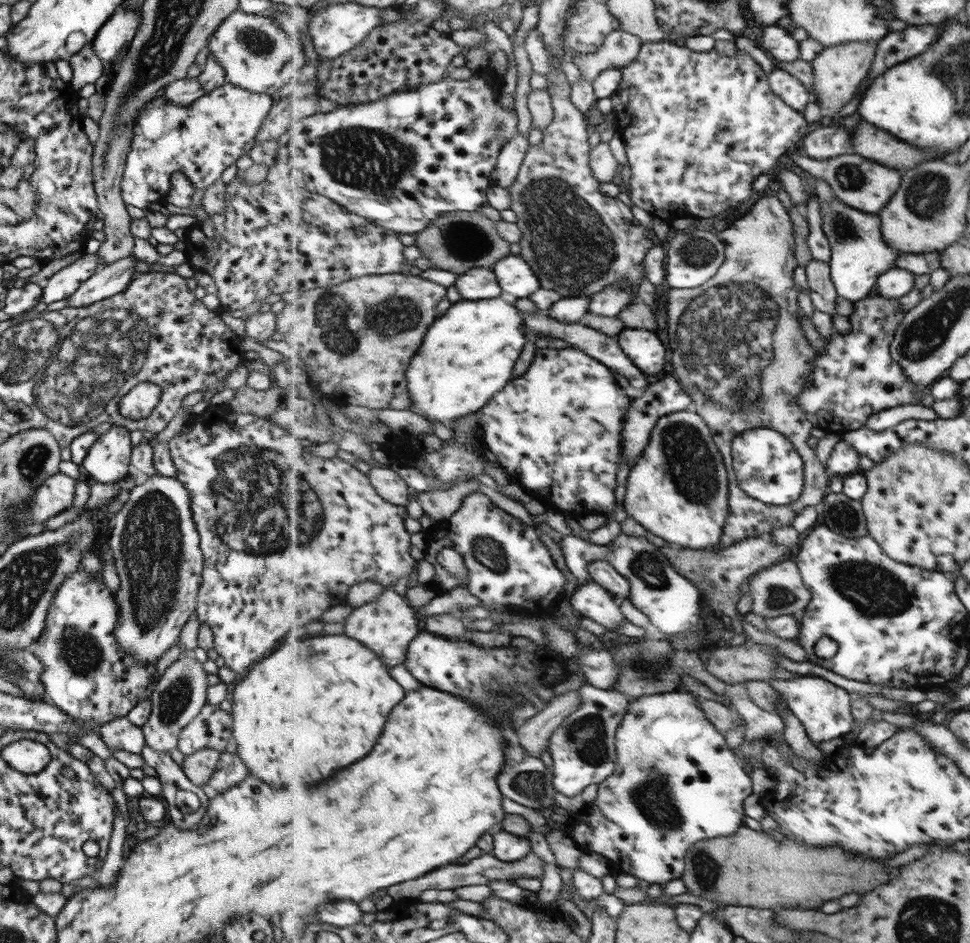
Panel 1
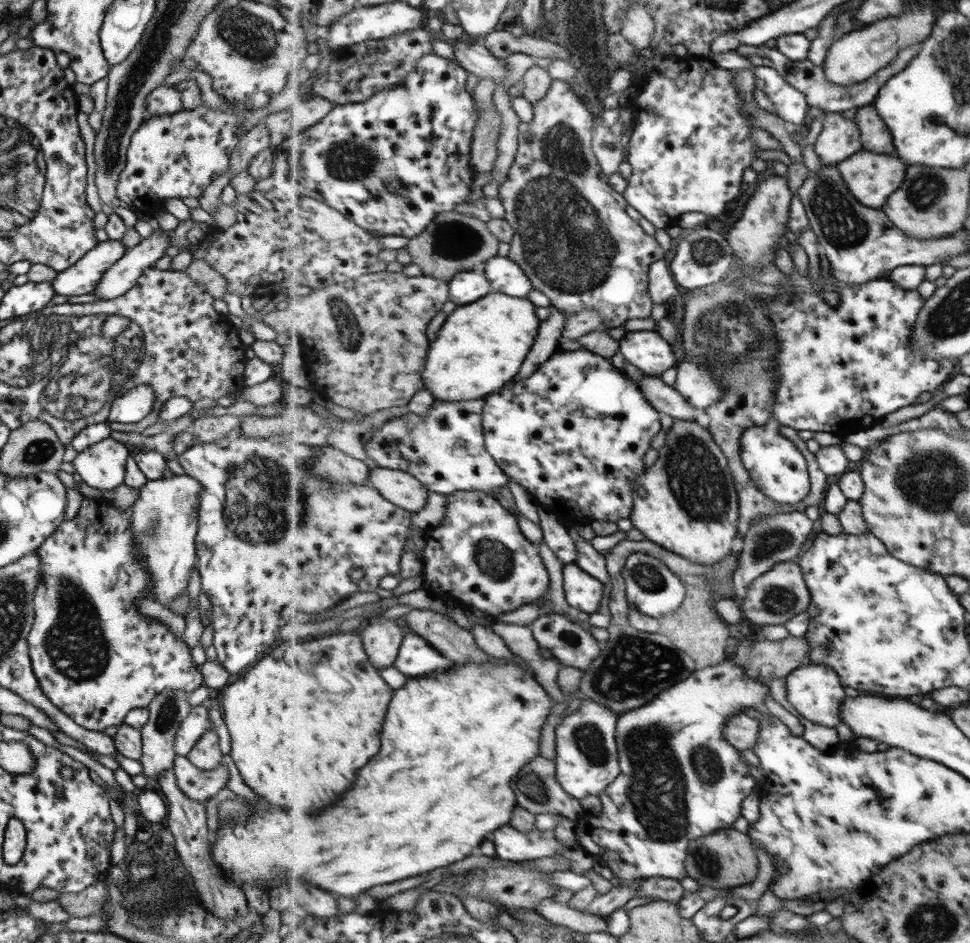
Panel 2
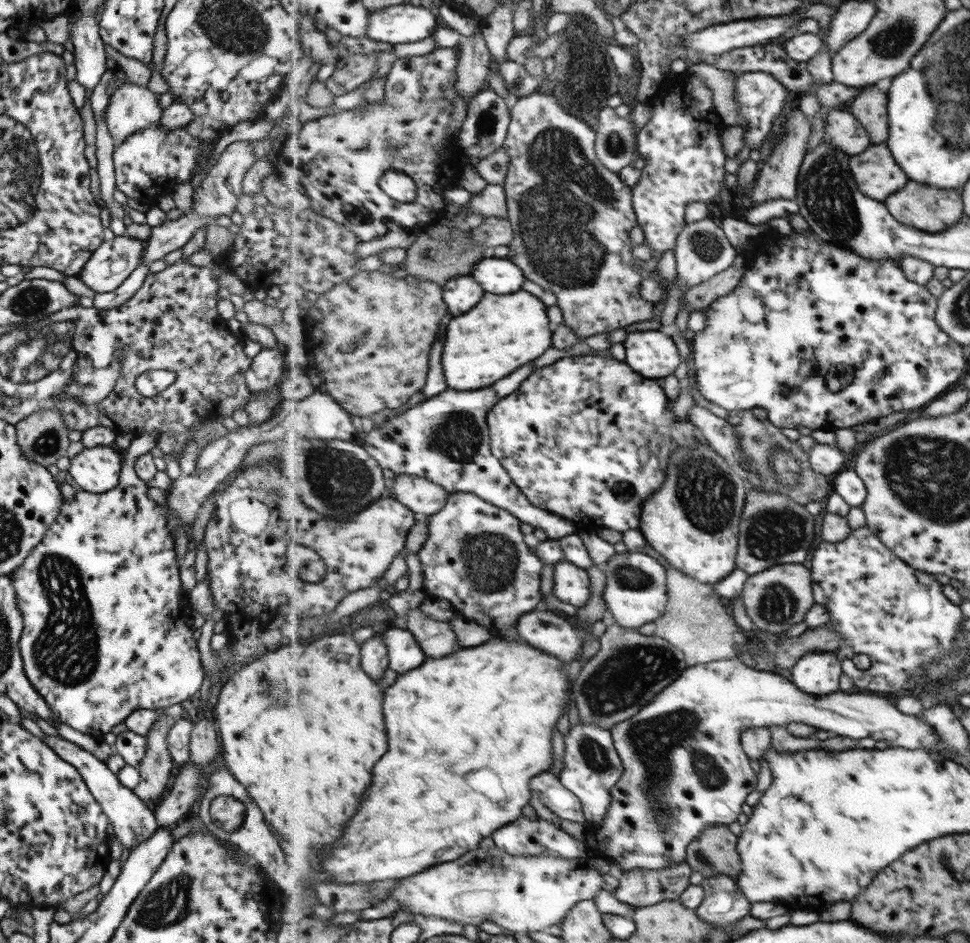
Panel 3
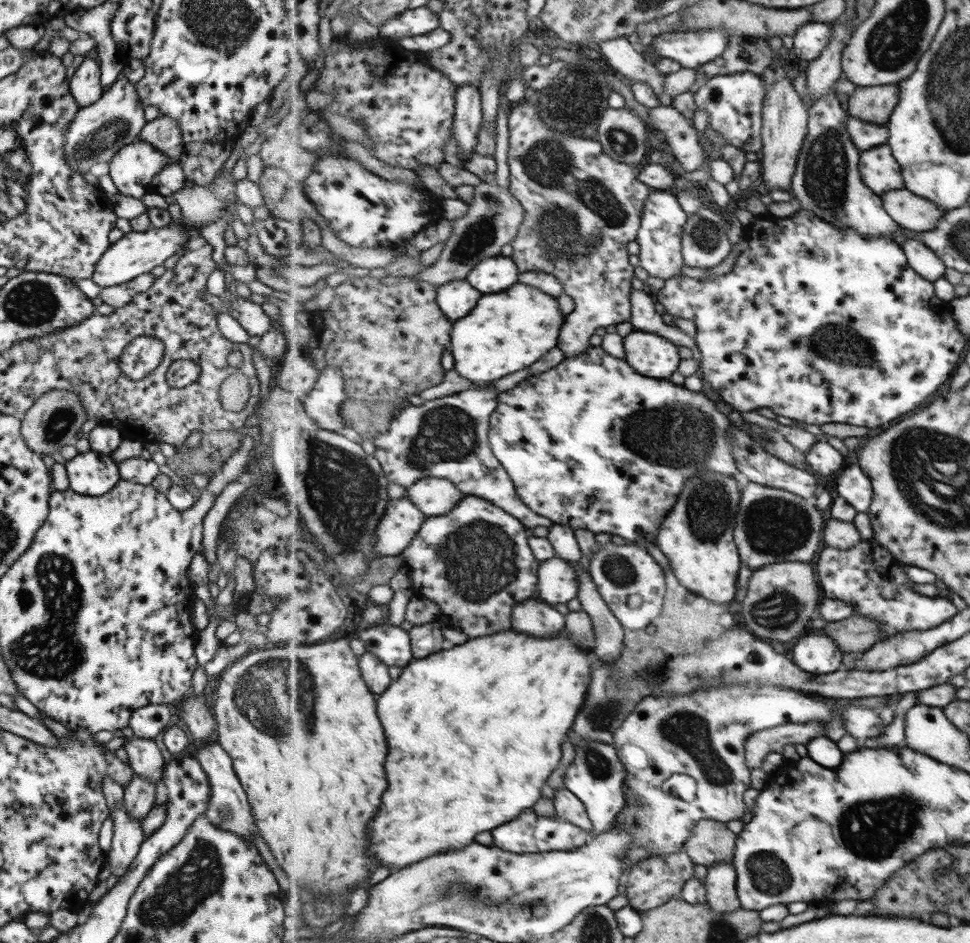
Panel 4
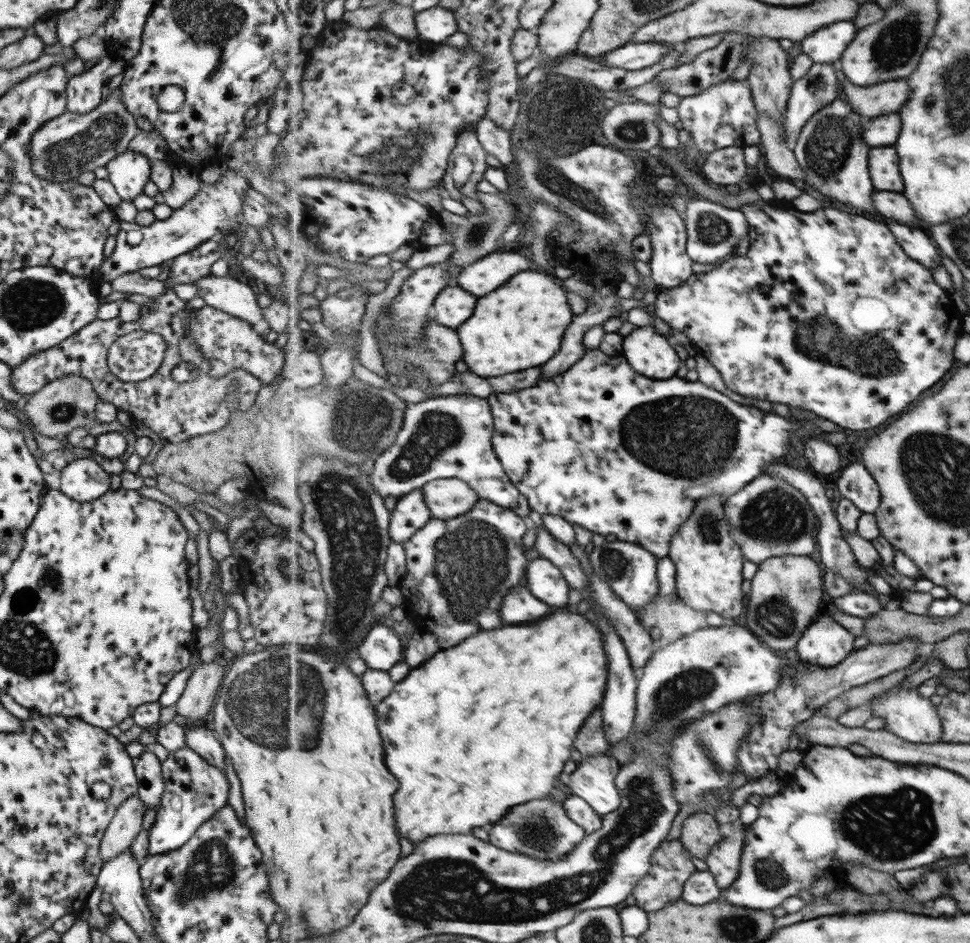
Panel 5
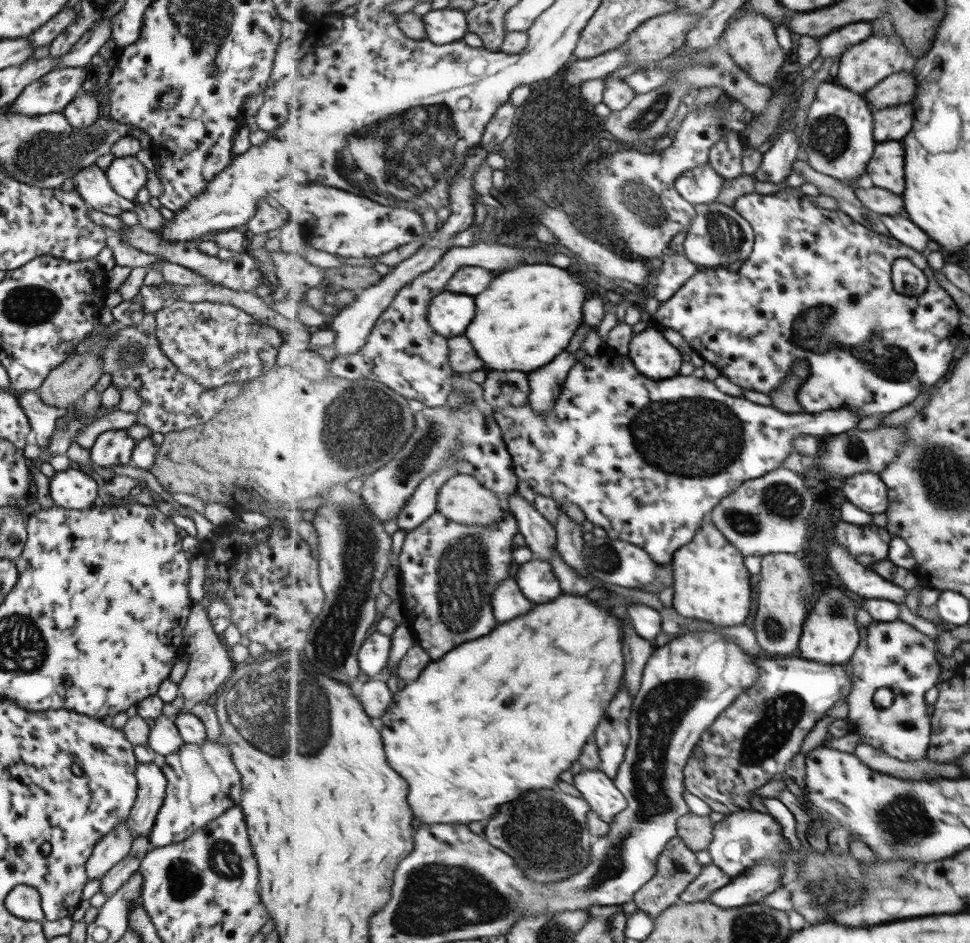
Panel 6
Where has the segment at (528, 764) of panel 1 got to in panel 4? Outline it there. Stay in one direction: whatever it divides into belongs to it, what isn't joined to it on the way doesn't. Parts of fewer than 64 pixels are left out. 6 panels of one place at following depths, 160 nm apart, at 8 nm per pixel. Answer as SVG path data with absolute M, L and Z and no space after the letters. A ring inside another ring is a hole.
M565 787L557 789L553 799L557 816L563 817L585 830L591 831L594 828L584 802L573 791Z

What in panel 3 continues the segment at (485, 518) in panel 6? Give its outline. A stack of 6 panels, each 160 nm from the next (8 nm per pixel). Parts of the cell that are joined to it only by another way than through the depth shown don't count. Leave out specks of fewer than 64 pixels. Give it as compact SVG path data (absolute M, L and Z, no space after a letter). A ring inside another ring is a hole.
M397 474L392 486L393 498L404 503L417 516L429 517L440 512L450 495L450 492L432 480Z

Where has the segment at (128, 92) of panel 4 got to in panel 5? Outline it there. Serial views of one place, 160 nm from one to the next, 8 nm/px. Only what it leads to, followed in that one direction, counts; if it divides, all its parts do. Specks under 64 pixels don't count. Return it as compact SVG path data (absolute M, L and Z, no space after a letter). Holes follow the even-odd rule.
M118 87L85 114L63 111L31 133L28 142L31 172L43 180L63 183L71 182L81 172L105 166L116 154L125 152L128 142L138 133L133 120L120 101Z

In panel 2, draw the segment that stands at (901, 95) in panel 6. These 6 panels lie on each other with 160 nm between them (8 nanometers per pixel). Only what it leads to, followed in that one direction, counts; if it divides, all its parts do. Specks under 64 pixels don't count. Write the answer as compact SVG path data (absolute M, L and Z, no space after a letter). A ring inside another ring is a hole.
M873 103L857 109L857 124L862 132L865 149L879 154L896 155L892 130L887 128Z

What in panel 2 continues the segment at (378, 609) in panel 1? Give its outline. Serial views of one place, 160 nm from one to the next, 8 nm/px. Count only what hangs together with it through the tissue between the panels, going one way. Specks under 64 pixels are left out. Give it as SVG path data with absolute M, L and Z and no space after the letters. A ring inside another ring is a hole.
M377 614L369 619L368 625L360 633L365 650L377 668L389 668L395 664L401 643L406 637L406 629L397 625L395 619L383 619Z

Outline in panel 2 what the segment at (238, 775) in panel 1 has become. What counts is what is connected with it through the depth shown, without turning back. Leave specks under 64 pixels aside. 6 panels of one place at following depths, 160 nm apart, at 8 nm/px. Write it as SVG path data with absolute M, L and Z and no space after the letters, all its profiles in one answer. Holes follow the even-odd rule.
M174 755L172 763L175 785L189 800L207 802L221 788L226 787L229 773L224 765L212 770L199 770L187 761L187 757Z

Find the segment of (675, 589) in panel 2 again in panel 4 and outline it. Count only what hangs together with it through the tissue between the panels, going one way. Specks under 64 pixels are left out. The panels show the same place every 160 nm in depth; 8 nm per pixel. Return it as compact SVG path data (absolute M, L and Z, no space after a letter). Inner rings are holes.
M609 542L591 560L589 571L613 614L626 630L651 629L651 622L663 608L665 571L646 546L635 542L625 542L624 545Z

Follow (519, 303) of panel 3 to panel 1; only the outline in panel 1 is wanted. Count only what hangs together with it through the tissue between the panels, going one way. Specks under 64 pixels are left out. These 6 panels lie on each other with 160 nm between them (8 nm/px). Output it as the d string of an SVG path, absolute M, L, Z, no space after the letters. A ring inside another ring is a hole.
M507 295L489 300L461 298L450 305L445 316L429 328L425 346L421 346L421 354L417 354L417 358L413 358L413 366L409 366L409 392L415 402L411 411L421 414L426 420L451 426L461 416L475 414L483 409L513 380L515 364L527 344L525 326L524 314Z

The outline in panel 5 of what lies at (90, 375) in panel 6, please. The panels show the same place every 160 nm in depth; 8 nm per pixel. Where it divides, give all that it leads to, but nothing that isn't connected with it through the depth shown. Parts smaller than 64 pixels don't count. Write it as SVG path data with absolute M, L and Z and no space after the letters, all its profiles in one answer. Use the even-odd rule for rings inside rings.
M69 374L50 380L39 390L36 390L25 401L23 410L29 418L33 428L41 436L63 437L73 428L91 426L94 423L96 394L91 383L82 376Z

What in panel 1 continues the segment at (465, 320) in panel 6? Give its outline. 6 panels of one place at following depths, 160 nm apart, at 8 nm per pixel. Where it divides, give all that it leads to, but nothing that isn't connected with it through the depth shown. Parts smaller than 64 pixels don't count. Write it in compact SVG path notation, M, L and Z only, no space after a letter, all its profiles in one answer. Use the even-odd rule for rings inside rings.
M478 267L460 275L454 284L462 299L489 300L505 295L493 268Z

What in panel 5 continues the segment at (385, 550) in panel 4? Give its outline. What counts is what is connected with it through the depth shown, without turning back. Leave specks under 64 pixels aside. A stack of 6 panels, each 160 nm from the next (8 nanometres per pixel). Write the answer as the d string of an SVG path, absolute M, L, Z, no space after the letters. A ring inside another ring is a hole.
M422 489L400 497L392 512L391 538L405 544L419 529L432 519L432 512L426 506L426 496Z

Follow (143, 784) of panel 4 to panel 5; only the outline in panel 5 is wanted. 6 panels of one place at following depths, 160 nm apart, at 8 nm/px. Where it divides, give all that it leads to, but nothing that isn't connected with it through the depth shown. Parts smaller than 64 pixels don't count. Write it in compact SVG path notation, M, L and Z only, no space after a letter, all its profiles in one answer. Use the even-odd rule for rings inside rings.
M136 794L126 798L115 809L100 841L98 855L102 863L129 849L137 833L142 830L141 818L144 811L145 808Z

